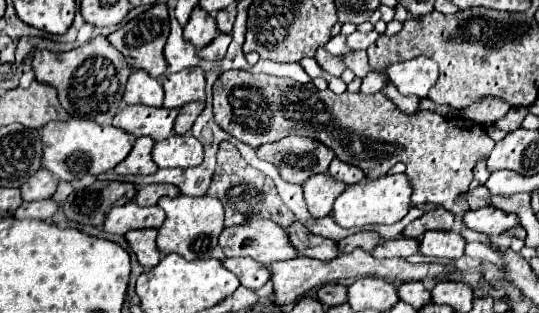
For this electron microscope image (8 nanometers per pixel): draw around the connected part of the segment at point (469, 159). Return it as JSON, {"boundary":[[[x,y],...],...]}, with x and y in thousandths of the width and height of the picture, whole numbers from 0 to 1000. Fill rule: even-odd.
{"boundary":[[[419,227],[401,252],[397,380],[416,419],[471,476],[519,450],[531,431],[583,438],[612,470],[623,508],[668,534],[683,572],[701,572],[731,521],[750,521],[768,655],[820,655],[865,617],[879,527],[887,508],[909,495],[920,463],[883,393],[846,393],[801,355],[750,367],[709,297],[675,304],[638,291],[623,304],[612,284],[590,291],[579,265],[560,272],[531,246],[471,240],[460,227]]]}

